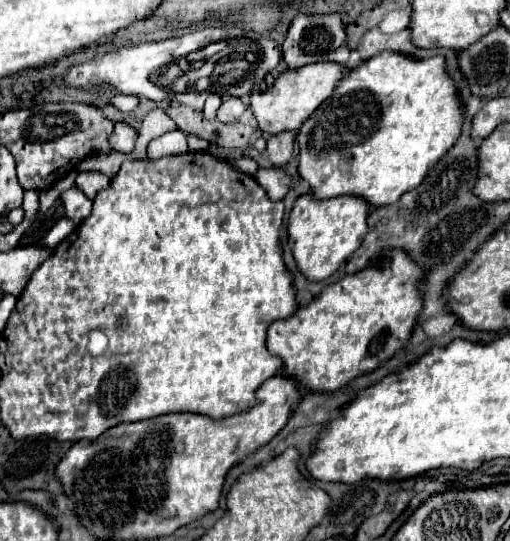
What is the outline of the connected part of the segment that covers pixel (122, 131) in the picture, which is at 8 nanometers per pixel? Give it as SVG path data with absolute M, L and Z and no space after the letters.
M117 122L115 130L113 130L111 138L109 138L109 142L111 142L113 150L129 154L129 150L133 150L133 146L137 142L137 132L131 126L127 126L125 122Z

